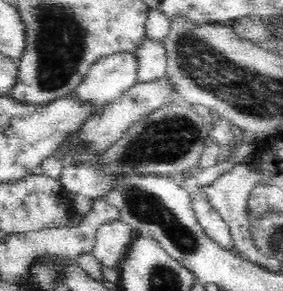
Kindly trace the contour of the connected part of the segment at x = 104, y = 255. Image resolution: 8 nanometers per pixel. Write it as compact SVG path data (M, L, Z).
M120 219L107 221L96 231L96 244L91 251L101 266L118 269L131 241L133 229Z

